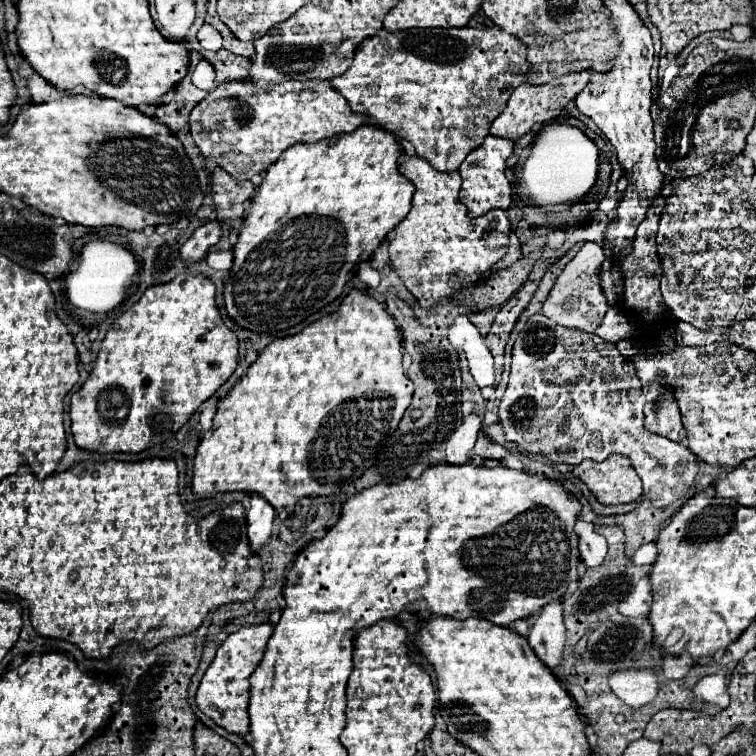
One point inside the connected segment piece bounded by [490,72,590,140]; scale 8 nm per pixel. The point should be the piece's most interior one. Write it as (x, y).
(529, 106)

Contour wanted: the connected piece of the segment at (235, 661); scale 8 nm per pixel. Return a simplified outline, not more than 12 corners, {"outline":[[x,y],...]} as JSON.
{"outline":[[272,624],[240,628],[218,648],[198,708],[230,734],[250,732],[250,676]]}

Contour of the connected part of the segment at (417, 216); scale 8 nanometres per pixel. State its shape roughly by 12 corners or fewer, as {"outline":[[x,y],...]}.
{"outline":[[400,154],[414,184],[390,262],[422,308],[508,250],[504,210],[468,222],[460,174]]}

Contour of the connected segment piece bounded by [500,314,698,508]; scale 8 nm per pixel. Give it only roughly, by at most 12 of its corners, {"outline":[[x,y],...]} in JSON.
{"outline":[[534,314],[500,402],[552,462],[632,458],[654,506],[698,458],[644,428],[634,364]]}

